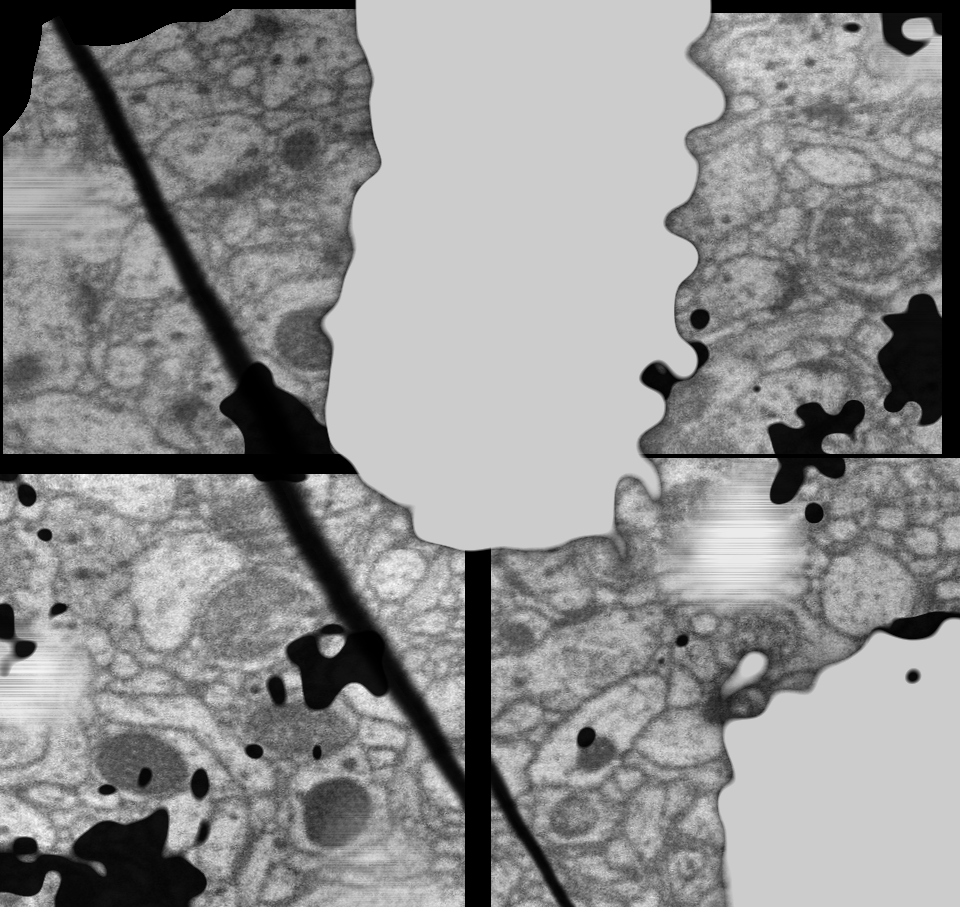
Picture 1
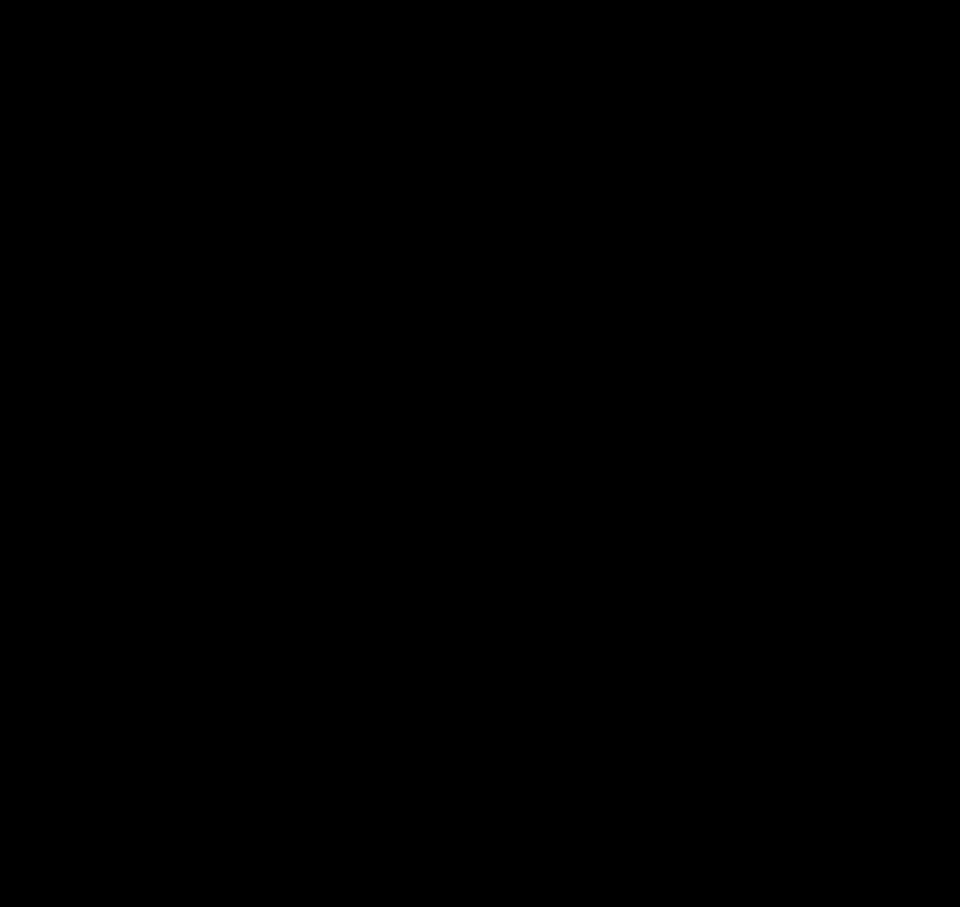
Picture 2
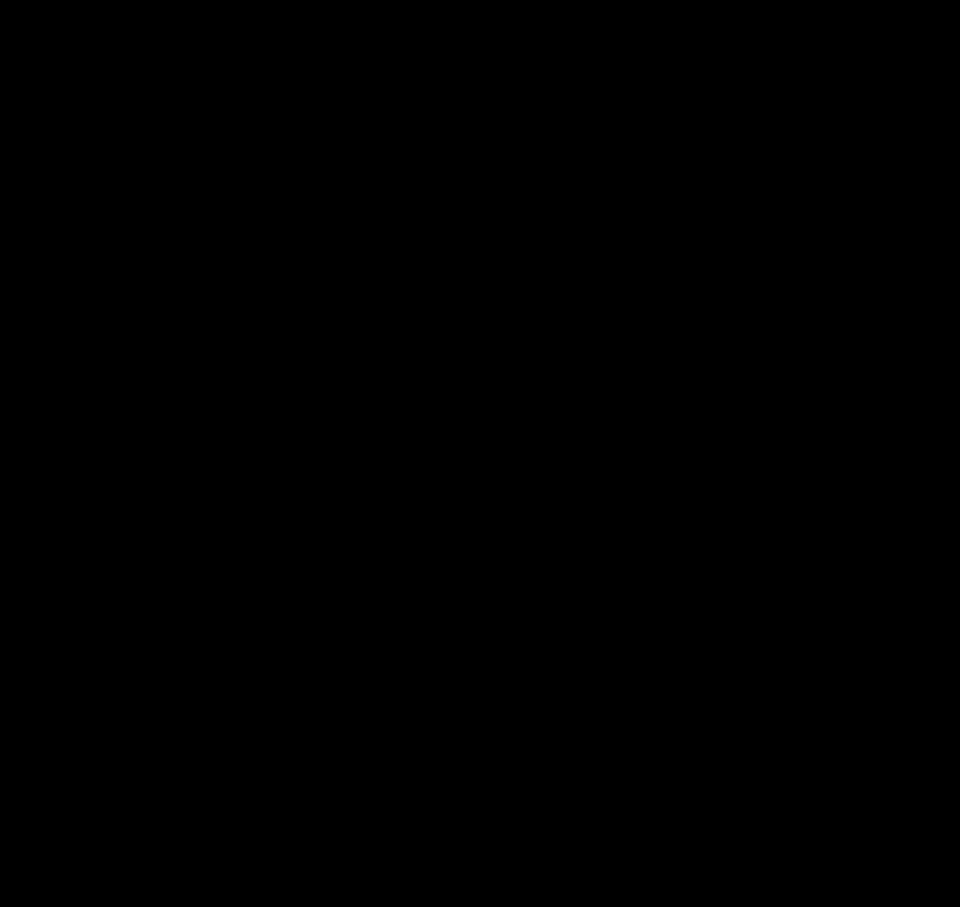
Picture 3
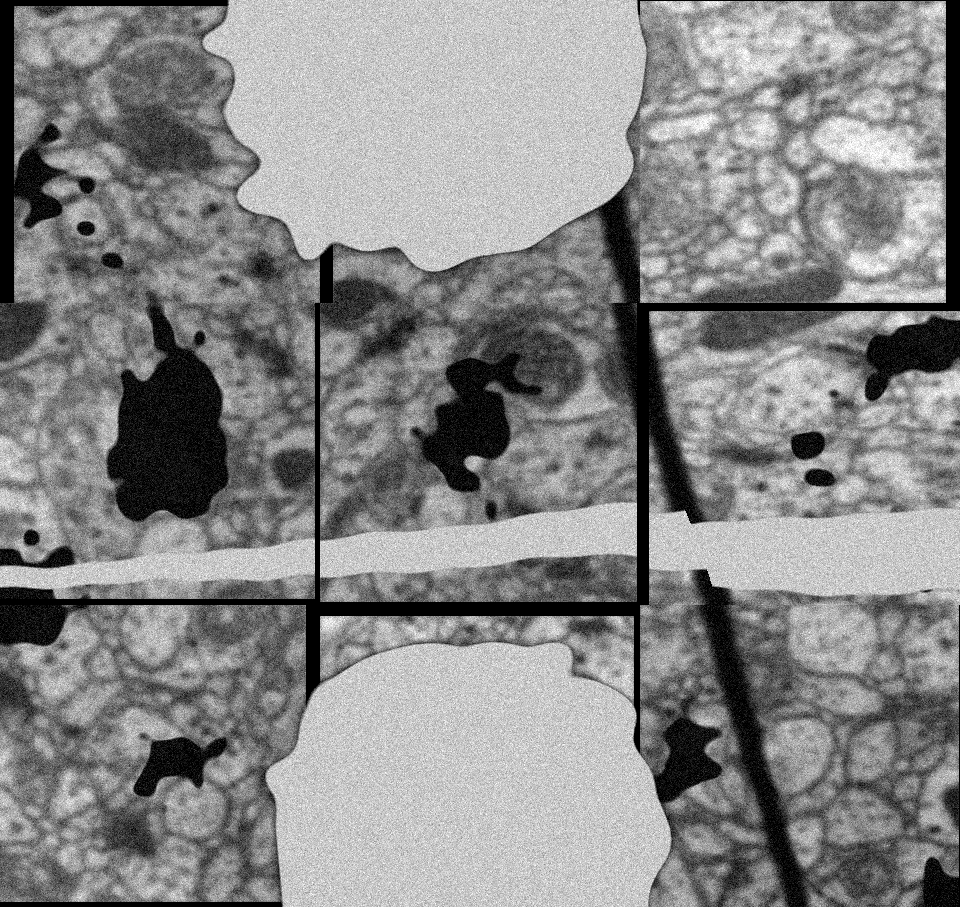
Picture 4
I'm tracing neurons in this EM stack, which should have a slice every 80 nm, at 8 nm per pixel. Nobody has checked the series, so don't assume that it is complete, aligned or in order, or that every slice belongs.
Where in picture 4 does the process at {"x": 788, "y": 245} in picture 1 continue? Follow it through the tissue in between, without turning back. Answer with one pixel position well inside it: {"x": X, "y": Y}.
{"x": 787, "y": 195}

